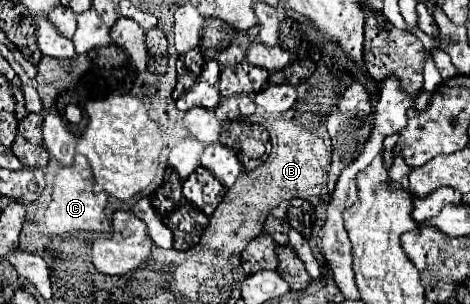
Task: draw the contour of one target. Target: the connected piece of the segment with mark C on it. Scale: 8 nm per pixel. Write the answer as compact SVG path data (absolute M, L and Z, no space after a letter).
M75 155L73 165L61 167L55 177L53 187L53 199L45 213L45 225L51 233L63 235L73 231L97 231L97 233L109 233L111 225L105 217L105 205L107 205L107 193L93 193L93 173L91 165L87 165L87 159L83 155Z

